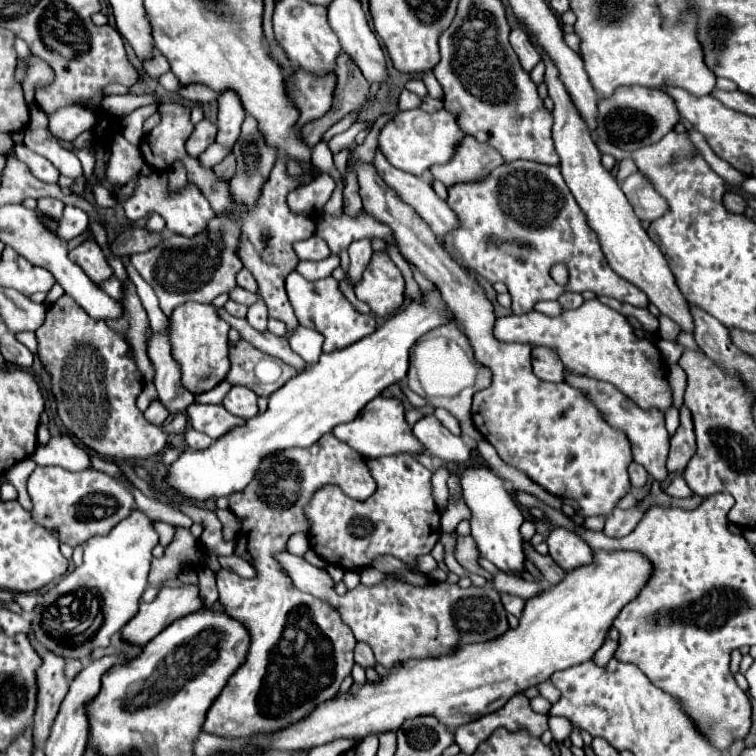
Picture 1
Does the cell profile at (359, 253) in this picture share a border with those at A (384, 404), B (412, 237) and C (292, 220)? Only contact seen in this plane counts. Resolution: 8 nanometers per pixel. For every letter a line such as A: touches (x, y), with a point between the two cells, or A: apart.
A: apart
B: apart
C: apart

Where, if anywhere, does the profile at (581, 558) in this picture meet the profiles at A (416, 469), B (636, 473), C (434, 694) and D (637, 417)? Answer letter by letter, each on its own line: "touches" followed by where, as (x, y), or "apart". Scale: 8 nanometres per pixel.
A: apart
B: apart
C: touches (582, 565)
D: apart

